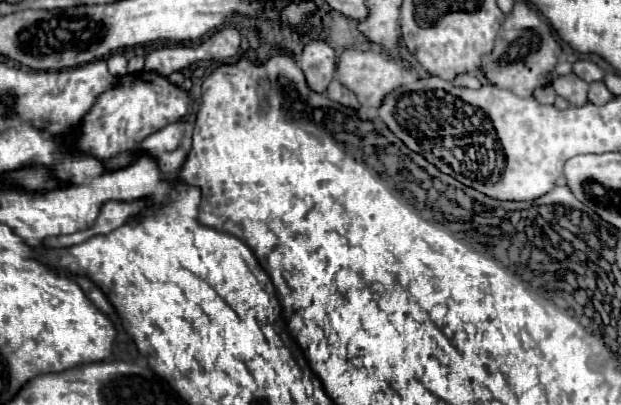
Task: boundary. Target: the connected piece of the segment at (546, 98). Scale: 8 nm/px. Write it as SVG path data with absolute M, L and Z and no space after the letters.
M545 85L545 87L539 87L539 89L535 89L533 97L535 97L539 103L553 103L557 95L553 93L553 87L551 87L551 85Z

